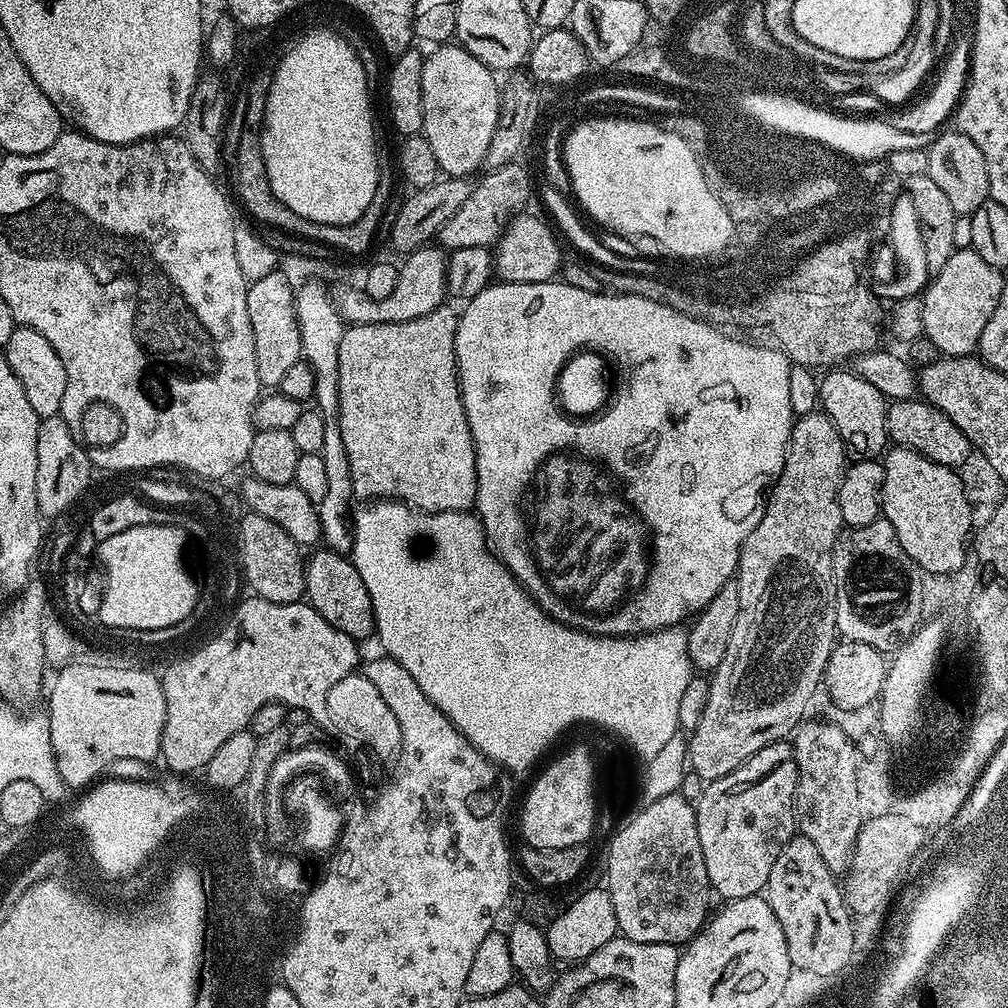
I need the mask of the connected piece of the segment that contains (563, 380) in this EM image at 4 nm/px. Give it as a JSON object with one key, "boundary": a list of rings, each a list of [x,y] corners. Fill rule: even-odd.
{"boundary":[[[602,347],[598,350],[586,350],[573,352],[571,357],[564,361],[560,368],[560,375],[556,377],[556,394],[558,403],[564,407],[566,422],[570,424],[590,425],[597,418],[602,418],[606,407],[606,383],[604,384],[604,368],[612,377],[610,387],[615,392],[622,392],[618,386],[626,386],[632,382],[636,369],[627,361],[622,350],[617,347]]]}

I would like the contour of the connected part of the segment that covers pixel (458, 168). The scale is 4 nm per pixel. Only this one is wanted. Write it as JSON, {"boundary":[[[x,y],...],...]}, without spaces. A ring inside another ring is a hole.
{"boundary":[[[449,42],[429,52],[432,53],[424,56],[422,68],[422,110],[424,111],[422,134],[430,142],[430,150],[434,150],[434,158],[438,158],[438,166],[445,177],[468,178],[471,177],[471,172],[479,173],[485,167],[487,151],[492,145],[496,125],[499,122],[502,88],[496,85],[497,73],[455,42]]]}

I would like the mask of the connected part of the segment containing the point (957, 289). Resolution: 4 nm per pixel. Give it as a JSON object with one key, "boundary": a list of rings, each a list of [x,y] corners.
{"boundary":[[[957,248],[942,270],[933,275],[922,292],[924,335],[944,356],[970,356],[980,347],[982,330],[994,315],[1006,276],[971,248]]]}

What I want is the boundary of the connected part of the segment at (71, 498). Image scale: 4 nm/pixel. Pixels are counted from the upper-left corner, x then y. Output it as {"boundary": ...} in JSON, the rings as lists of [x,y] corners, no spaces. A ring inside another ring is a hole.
{"boundary":[[[45,416],[38,426],[38,459],[40,459],[38,481],[38,508],[41,513],[56,512],[60,516],[67,513],[67,508],[83,494],[92,484],[91,462],[84,453],[84,445],[78,443],[74,434],[70,434],[70,426],[66,426],[64,419],[58,416]]]}

